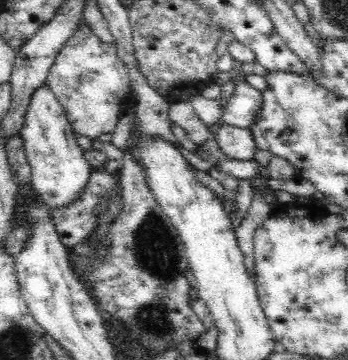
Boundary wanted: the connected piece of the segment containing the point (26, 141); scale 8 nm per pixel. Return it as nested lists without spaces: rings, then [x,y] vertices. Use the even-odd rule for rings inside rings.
[[[45,81],[33,91],[25,109],[25,119],[19,133],[27,164],[31,168],[30,183],[49,209],[71,203],[85,187],[92,166],[83,156],[83,141],[73,133],[63,106]]]

